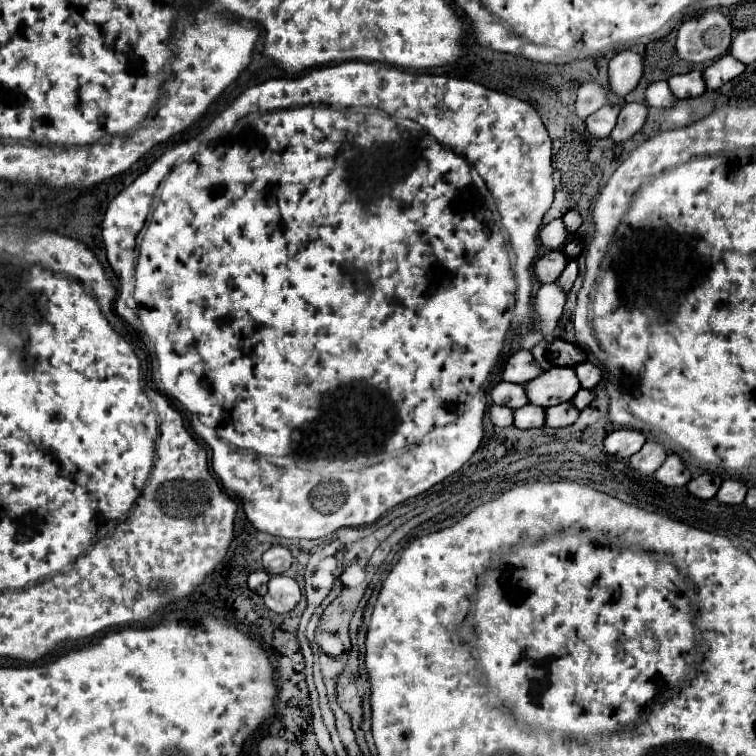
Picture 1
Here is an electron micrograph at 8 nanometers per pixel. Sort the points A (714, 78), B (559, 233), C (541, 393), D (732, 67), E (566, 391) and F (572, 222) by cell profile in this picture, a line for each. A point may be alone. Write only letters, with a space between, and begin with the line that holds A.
A D
B
C E
F

